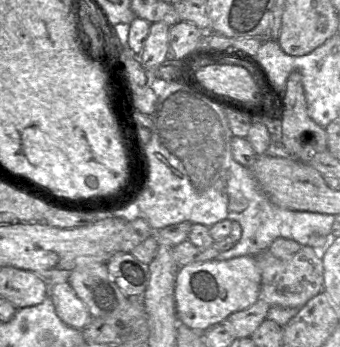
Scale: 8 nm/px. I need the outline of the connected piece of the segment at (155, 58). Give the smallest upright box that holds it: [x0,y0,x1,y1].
[138,22,170,86]

